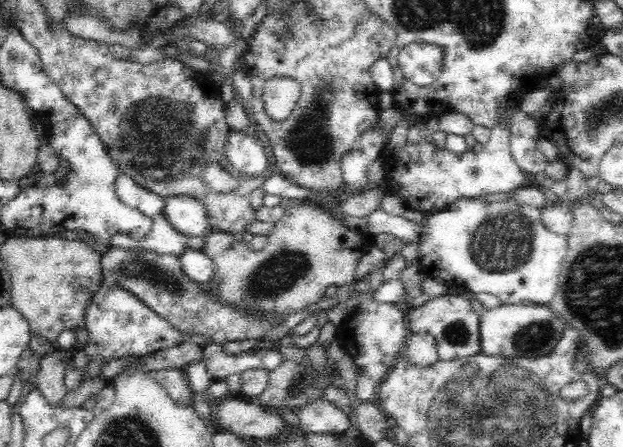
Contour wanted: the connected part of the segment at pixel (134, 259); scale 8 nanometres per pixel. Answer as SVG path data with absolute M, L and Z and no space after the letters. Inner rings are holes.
M110 247L108 253L102 257L102 271L106 281L104 289L112 283L122 285L124 289L132 291L132 295L140 297L140 301L144 301L152 311L156 311L156 315L164 317L180 333L212 337L216 343L224 345L226 341L258 339L274 329L268 323L254 321L234 307L222 307L210 301L206 295L206 287L190 283L190 279L184 275L180 257L176 255L158 255L152 251L126 251Z

